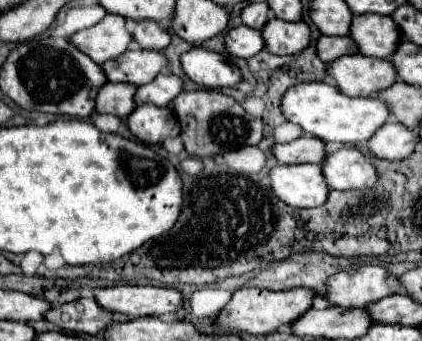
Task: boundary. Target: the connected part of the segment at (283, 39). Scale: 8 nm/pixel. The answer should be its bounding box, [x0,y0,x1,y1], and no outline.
[263,18,311,56]

